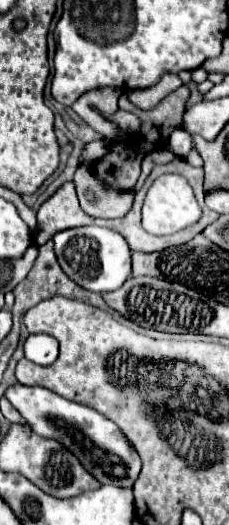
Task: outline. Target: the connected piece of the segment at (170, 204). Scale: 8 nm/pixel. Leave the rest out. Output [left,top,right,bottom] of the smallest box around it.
[143,173,201,235]

